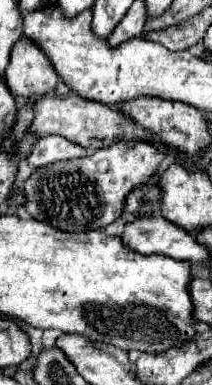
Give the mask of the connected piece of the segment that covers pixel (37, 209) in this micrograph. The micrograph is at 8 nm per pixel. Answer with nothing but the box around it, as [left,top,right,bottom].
[25,140,165,232]

